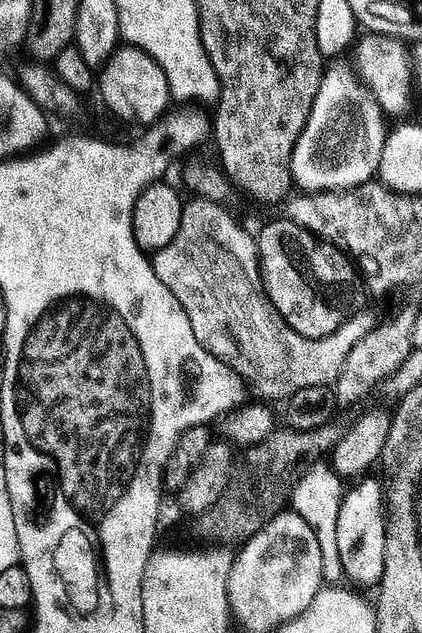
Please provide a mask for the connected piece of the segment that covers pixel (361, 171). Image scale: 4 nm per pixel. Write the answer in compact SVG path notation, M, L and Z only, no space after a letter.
M333 64L325 71L307 128L295 144L293 180L301 192L353 190L378 177L387 137L387 115L352 65Z

